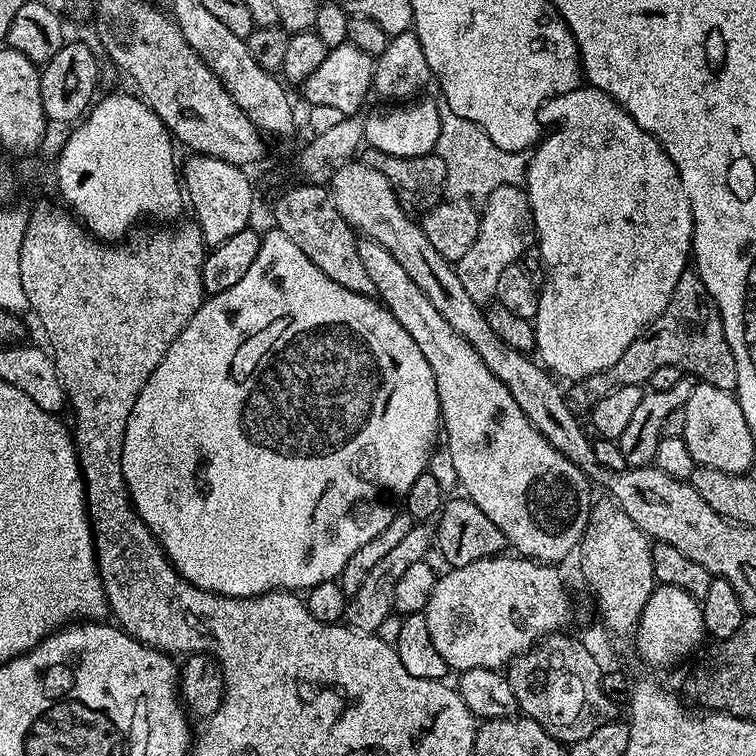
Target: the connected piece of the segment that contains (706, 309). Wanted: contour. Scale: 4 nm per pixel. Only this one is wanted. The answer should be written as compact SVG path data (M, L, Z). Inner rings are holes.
M685 270L682 278L678 278L678 286L674 286L674 294L670 294L666 310L662 310L659 318L644 329L642 335L634 338L630 346L626 346L622 358L618 358L614 366L606 366L606 370L598 374L571 381L566 388L566 399L577 413L591 413L594 405L615 388L647 385L649 371L658 366L678 366L682 370L690 370L691 375L703 383L718 386L718 390L735 393L738 362L734 362L730 342L726 342L726 330L722 326L718 306L710 290L706 290L702 278L694 270Z

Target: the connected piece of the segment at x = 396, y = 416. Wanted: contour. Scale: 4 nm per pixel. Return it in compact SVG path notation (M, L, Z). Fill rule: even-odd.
M271 231L263 233L258 258L254 258L254 266L246 270L246 275L230 286L230 290L211 293L194 318L186 322L182 334L174 338L162 362L158 362L146 386L142 386L142 394L138 394L134 410L130 410L124 435L122 474L136 513L156 535L181 576L202 590L219 592L222 596L307 590L318 586L318 582L336 580L351 556L396 516L392 500L403 498L414 478L426 471L430 453L437 443L436 436L438 440L442 428L436 375L430 370L418 342L402 328L402 322L379 299L346 290L334 278L326 278L284 232Z

